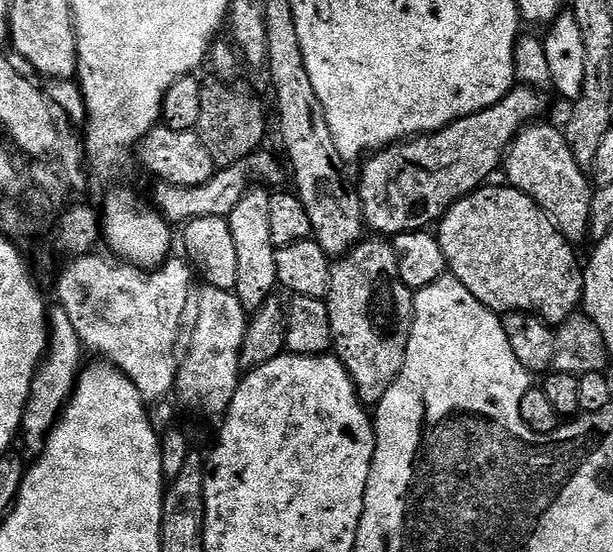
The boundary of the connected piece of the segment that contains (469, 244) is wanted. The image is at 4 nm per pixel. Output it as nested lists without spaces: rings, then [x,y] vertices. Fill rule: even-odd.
[[[481,186],[476,191],[470,192],[467,196],[457,200],[438,221],[438,229],[440,228],[438,239],[442,246],[447,271],[455,276],[457,280],[460,280],[462,286],[466,286],[466,290],[470,290],[470,294],[474,294],[474,298],[478,298],[478,302],[482,302],[490,311],[497,314],[531,314],[552,326],[559,326],[565,320],[571,320],[577,309],[581,307],[584,290],[582,268],[581,265],[576,265],[576,252],[572,249],[575,247],[556,229],[556,225],[552,223],[551,218],[525,192],[511,186],[503,186],[504,188],[488,187]]]

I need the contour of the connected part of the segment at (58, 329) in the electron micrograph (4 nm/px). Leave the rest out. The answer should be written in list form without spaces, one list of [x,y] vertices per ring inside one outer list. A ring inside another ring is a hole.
[[[59,306],[53,307],[50,312],[50,331],[48,333],[48,351],[36,370],[36,377],[32,379],[28,401],[24,407],[24,417],[20,423],[24,448],[32,455],[39,457],[44,450],[48,433],[56,426],[65,404],[76,391],[76,382],[80,379],[82,363],[80,359],[86,356],[86,349],[80,343],[77,331],[70,323],[70,316]]]

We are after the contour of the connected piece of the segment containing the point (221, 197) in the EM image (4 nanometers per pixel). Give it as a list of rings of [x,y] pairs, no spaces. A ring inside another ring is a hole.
[[[259,150],[229,168],[219,169],[200,187],[178,187],[176,185],[160,187],[161,189],[156,194],[157,205],[155,204],[155,207],[164,219],[174,226],[182,226],[202,217],[226,218],[233,212],[234,206],[238,206],[241,198],[248,195],[253,182],[263,182],[270,186],[270,174],[274,174],[277,168],[279,168],[277,160],[272,159],[271,154],[265,150]]]

